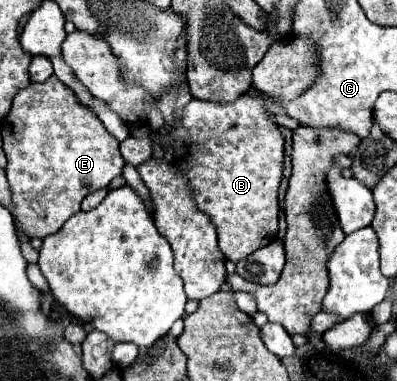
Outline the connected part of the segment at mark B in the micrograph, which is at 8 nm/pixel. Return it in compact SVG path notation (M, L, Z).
M251 89L245 95L241 95L239 99L235 99L233 103L213 103L213 101L199 101L199 99L189 101L185 105L185 111L181 113L179 121L175 121L175 125L165 135L159 135L159 145L161 147L169 147L173 151L173 165L189 179L189 189L193 193L197 209L211 217L213 225L217 227L219 249L225 253L225 257L229 261L237 263L239 259L245 259L253 251L257 251L257 249L261 249L267 243L277 239L277 231L279 231L279 187L281 187L281 179L283 179L283 151L285 151L283 147L285 147L285 139L283 139L283 135L279 131L279 125L273 121L273 115L267 111L267 99L261 93L253 93L253 89Z

